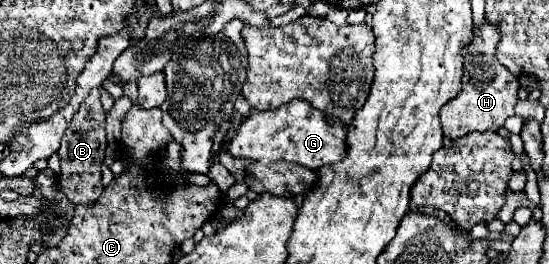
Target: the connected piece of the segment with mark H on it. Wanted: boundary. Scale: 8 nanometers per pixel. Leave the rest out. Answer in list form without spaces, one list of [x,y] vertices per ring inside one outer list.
[[[483,20],[473,32],[471,44],[463,48],[463,82],[459,94],[441,108],[443,134],[451,140],[467,136],[471,132],[497,132],[509,116],[515,114],[519,78],[507,72],[495,58],[499,44],[499,28],[491,20]]]

